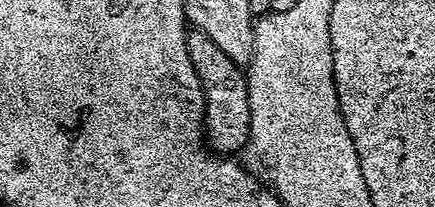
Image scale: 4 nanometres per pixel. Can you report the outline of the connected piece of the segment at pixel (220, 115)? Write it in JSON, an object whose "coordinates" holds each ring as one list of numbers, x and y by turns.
{"coordinates":[[190,29,185,35,187,56,199,76,205,97,205,141,210,151,229,156,240,146,249,146,251,108,249,107,249,79,242,67,236,66,201,30]]}

